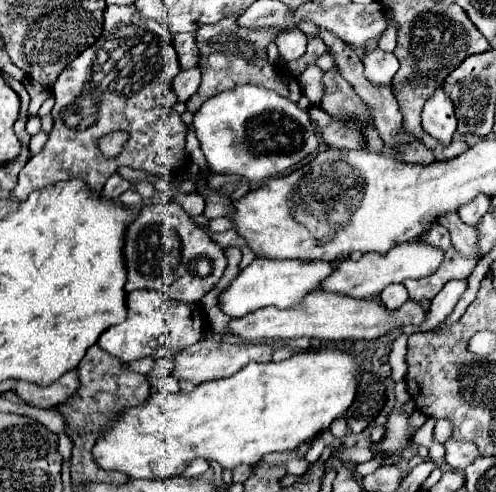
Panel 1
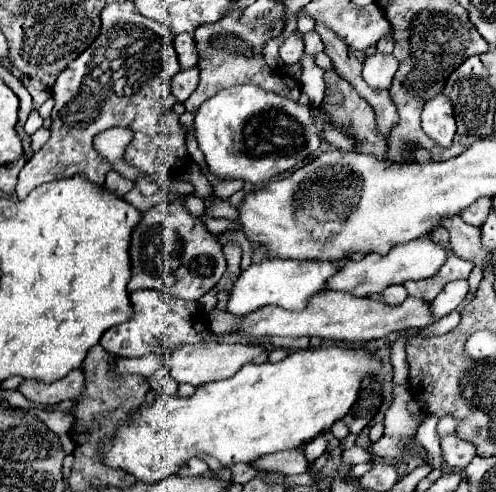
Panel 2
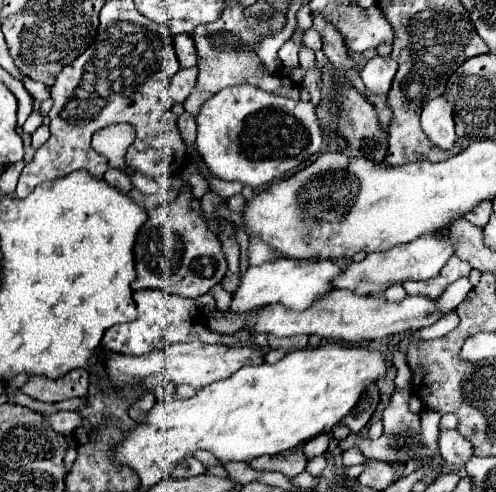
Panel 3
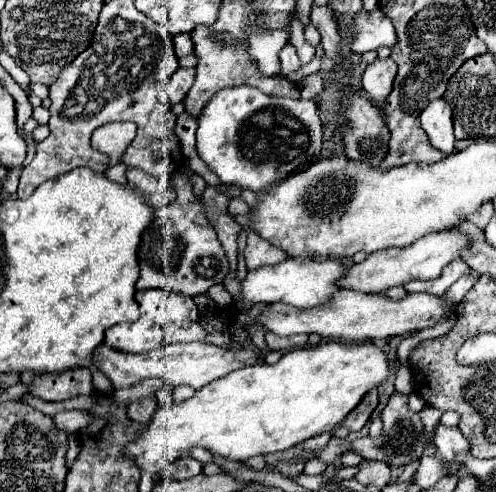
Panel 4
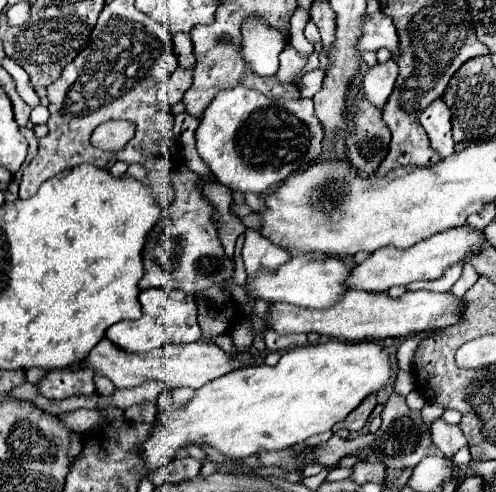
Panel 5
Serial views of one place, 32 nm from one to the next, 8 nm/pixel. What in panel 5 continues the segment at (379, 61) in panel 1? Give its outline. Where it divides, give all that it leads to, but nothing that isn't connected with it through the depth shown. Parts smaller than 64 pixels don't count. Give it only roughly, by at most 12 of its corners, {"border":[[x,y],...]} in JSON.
{"border":[[394,60],[370,68],[362,80],[366,100],[382,110],[394,90]]}

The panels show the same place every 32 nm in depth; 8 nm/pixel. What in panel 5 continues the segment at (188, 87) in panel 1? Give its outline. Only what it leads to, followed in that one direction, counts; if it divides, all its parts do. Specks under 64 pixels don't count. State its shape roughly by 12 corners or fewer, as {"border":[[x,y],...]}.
{"border":[[176,68],[168,84],[168,102],[180,102],[192,82],[192,70]]}

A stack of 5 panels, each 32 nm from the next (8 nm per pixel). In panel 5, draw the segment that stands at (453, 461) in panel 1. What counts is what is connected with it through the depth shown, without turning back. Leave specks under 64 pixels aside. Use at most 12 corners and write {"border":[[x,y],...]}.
{"border":[[434,420],[432,442],[452,458],[466,438],[458,424]]}

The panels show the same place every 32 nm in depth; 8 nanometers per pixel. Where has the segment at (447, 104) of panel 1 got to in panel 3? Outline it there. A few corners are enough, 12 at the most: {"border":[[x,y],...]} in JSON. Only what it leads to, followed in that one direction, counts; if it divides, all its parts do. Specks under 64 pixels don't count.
{"border":[[444,96],[422,110],[422,130],[442,150],[454,146],[452,104]]}

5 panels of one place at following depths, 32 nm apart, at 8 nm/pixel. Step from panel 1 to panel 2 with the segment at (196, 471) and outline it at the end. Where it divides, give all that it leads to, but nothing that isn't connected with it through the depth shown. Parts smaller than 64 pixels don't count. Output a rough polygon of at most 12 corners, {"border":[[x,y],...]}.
{"border":[[192,458],[176,476],[202,476],[208,466],[200,458]]}

